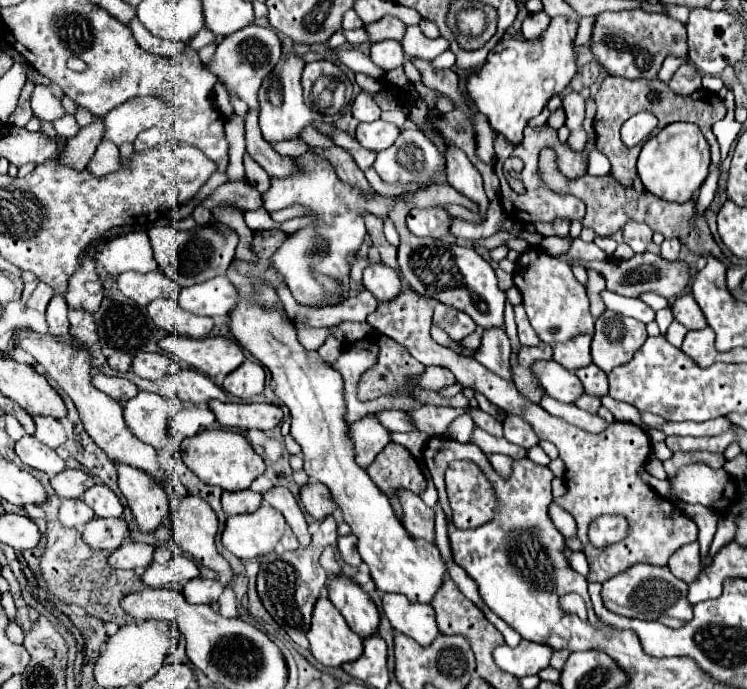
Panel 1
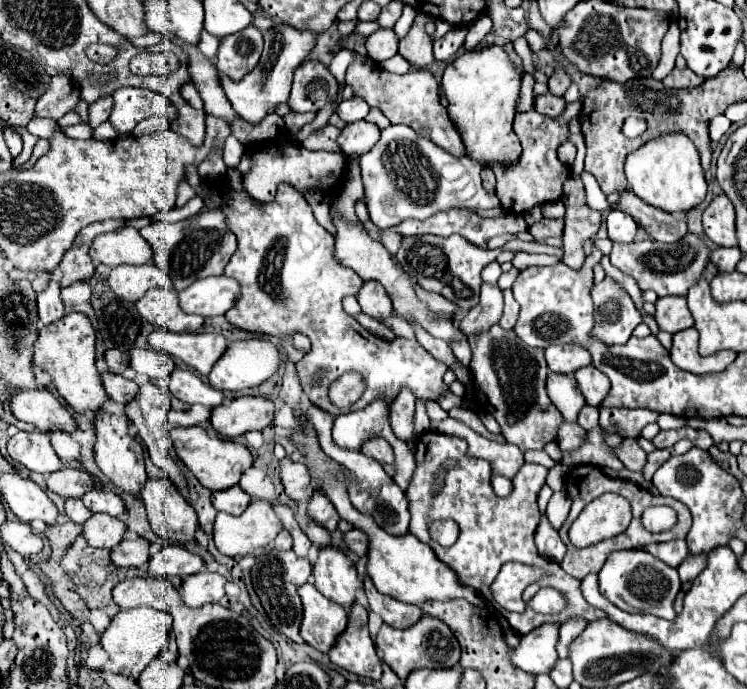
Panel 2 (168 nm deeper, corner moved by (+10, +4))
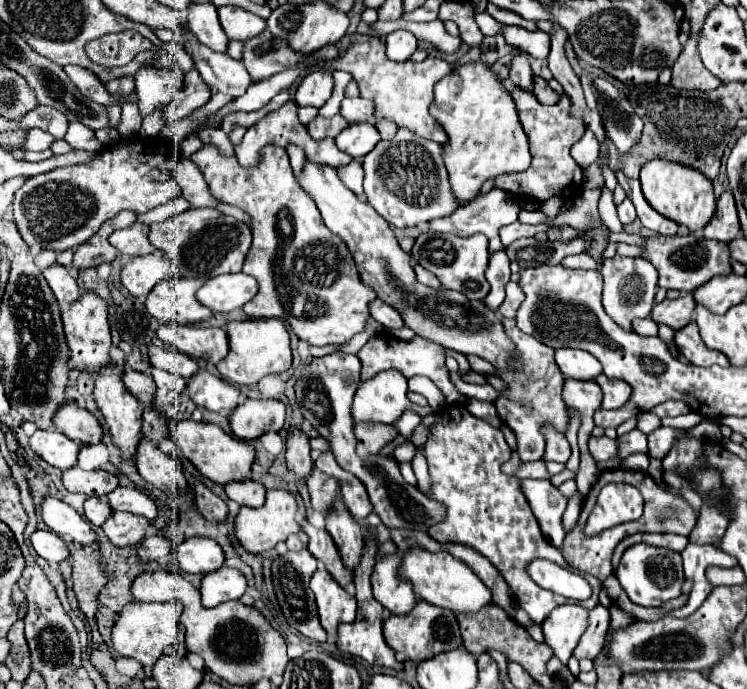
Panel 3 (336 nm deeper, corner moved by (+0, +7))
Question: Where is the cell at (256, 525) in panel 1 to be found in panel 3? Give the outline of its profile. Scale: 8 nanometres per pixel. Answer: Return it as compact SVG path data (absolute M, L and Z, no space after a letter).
M269 489L267 491L267 501L263 507L251 509L251 507L241 507L237 519L235 519L235 535L239 543L251 551L251 553L263 553L273 549L279 541L285 541L291 533L299 533L301 527L295 521L297 513L297 499L293 493L285 489Z

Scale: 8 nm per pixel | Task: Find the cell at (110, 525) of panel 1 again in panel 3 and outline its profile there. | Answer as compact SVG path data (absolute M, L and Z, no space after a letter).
M113 511L113 515L103 523L101 529L111 543L115 543L117 547L125 547L125 545L141 543L149 525L151 523L139 515Z

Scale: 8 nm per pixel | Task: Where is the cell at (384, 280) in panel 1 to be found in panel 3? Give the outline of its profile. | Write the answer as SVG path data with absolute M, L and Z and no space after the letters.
M373 301L371 305L369 305L369 309L371 309L371 317L377 321L377 323L381 323L381 325L385 325L385 329L401 329L405 323L403 323L403 319L401 319L401 315L391 307L391 305L387 305L387 303L383 303L383 301Z

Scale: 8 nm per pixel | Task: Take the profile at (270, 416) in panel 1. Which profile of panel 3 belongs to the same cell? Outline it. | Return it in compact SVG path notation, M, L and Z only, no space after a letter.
M247 399L229 417L237 439L251 441L269 431L279 433L285 423L285 405L277 399Z

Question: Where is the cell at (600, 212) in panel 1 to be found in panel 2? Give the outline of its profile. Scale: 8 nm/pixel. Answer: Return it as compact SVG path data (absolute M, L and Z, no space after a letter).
M569 176L563 184L561 202L567 208L565 214L565 232L563 232L563 262L573 268L581 270L585 254L583 254L583 240L595 238L601 226L601 212L587 206L585 188L579 176Z

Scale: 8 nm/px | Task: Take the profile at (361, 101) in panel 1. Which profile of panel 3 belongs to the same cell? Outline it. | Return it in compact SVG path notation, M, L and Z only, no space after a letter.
M363 97L343 99L343 103L341 103L341 115L343 115L343 119L349 125L363 123L363 121L371 121L373 119L373 111L375 111L373 101L363 99Z

